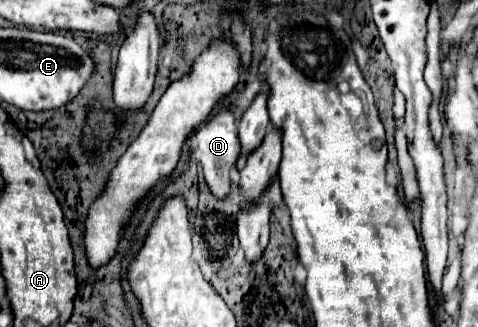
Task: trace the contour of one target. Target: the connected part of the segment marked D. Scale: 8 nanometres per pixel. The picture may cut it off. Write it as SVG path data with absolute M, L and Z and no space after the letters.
M219 111L215 117L211 117L201 129L195 133L195 153L197 161L203 167L205 181L209 185L209 191L217 199L225 199L231 193L231 169L241 167L241 143L239 143L239 133L237 133L237 123L235 115L231 111Z

